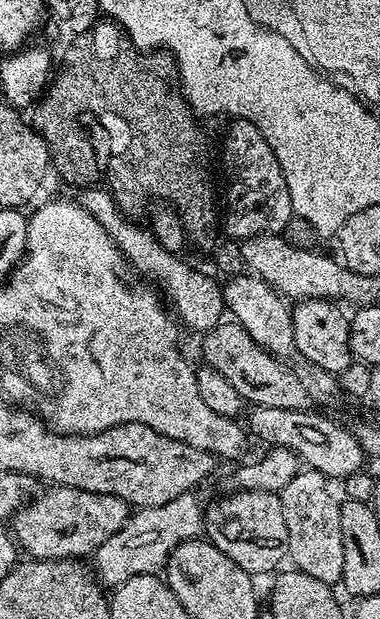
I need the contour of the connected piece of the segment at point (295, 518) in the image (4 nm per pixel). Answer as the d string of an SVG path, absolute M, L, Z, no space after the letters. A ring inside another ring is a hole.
M301 468L299 473L282 487L280 502L282 516L286 518L288 536L288 557L291 564L306 575L333 587L341 584L344 576L342 555L341 498L332 490L333 482L316 469Z

